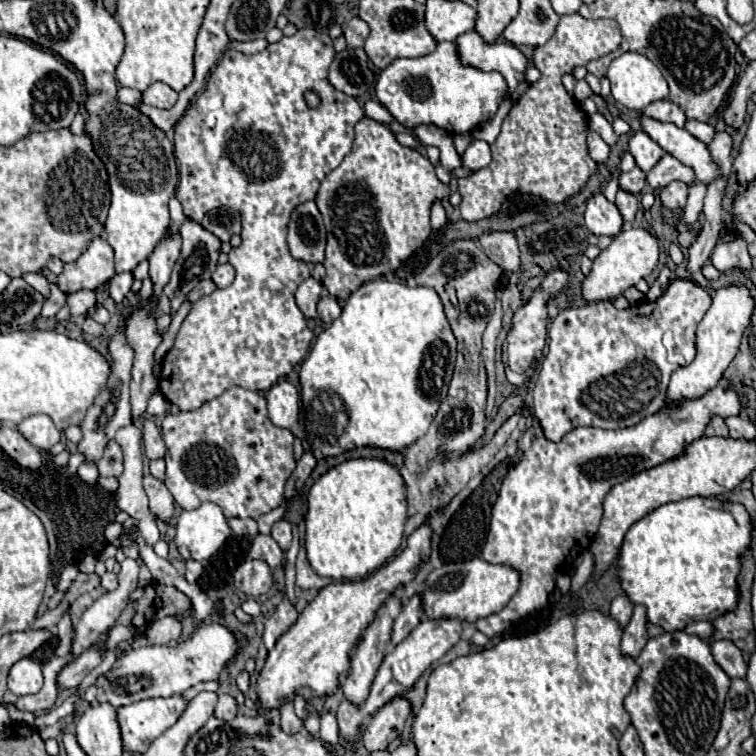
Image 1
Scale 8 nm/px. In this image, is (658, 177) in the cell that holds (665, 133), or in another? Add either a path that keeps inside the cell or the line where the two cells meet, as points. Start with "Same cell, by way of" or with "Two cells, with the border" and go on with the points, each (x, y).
Two cells, with the border (666, 153), (671, 154), (671, 156), (680, 160), (683, 164), (692, 166), (696, 174), (696, 181)

